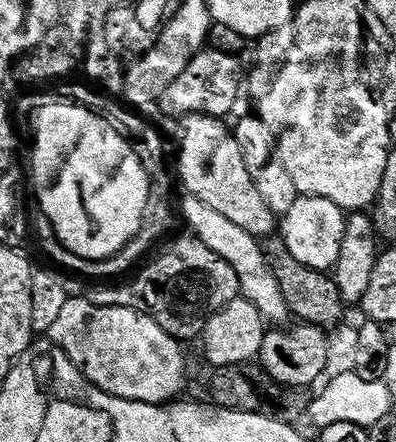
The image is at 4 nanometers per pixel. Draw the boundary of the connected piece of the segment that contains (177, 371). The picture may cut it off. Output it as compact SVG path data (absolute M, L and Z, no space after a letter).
M73 295L63 307L59 320L52 325L47 337L58 349L63 350L67 359L75 363L75 367L90 383L112 397L148 405L168 405L185 385L185 353L181 350L184 349L182 342L167 335L167 331L163 331L159 323L133 309L99 307L84 296Z

